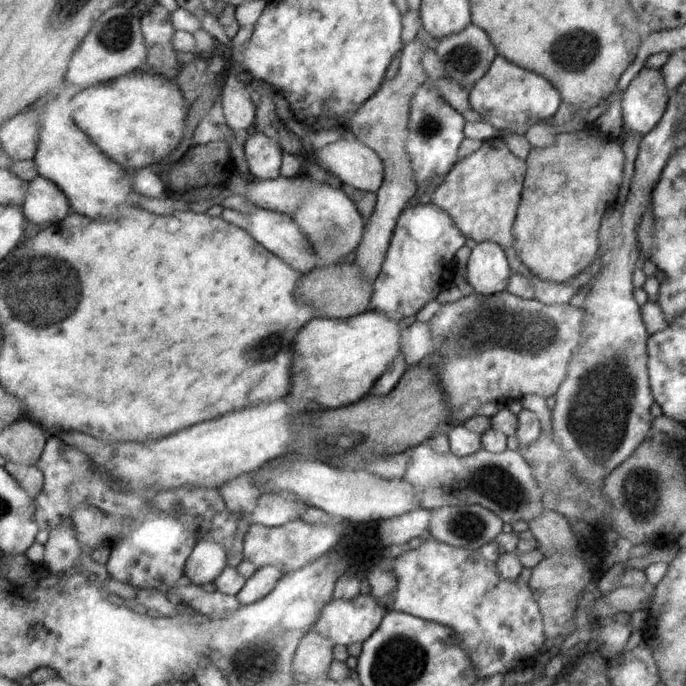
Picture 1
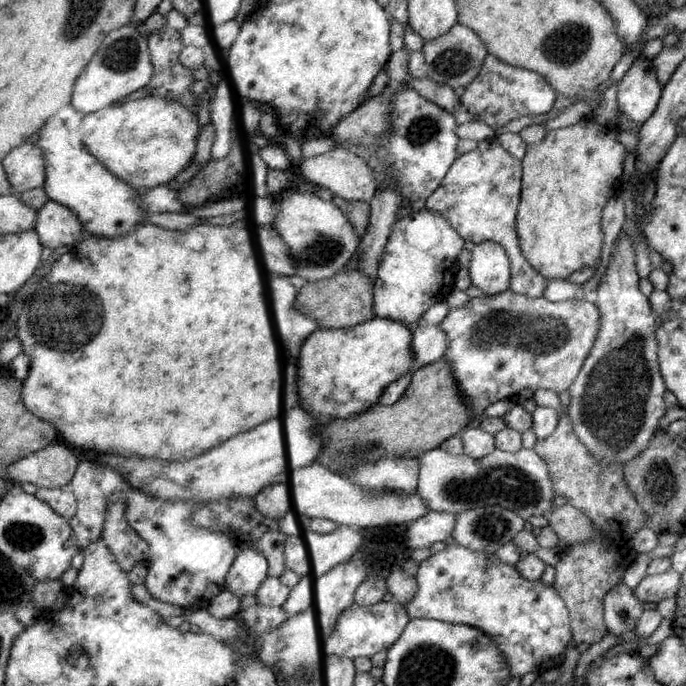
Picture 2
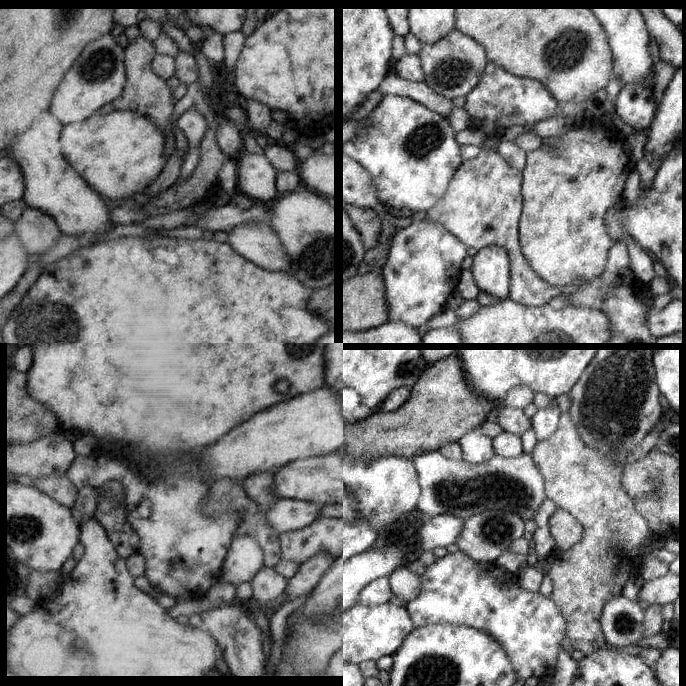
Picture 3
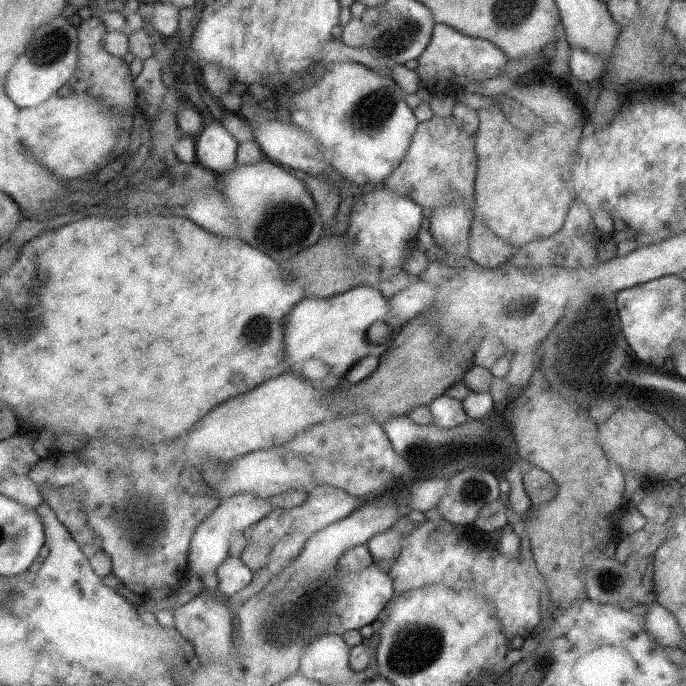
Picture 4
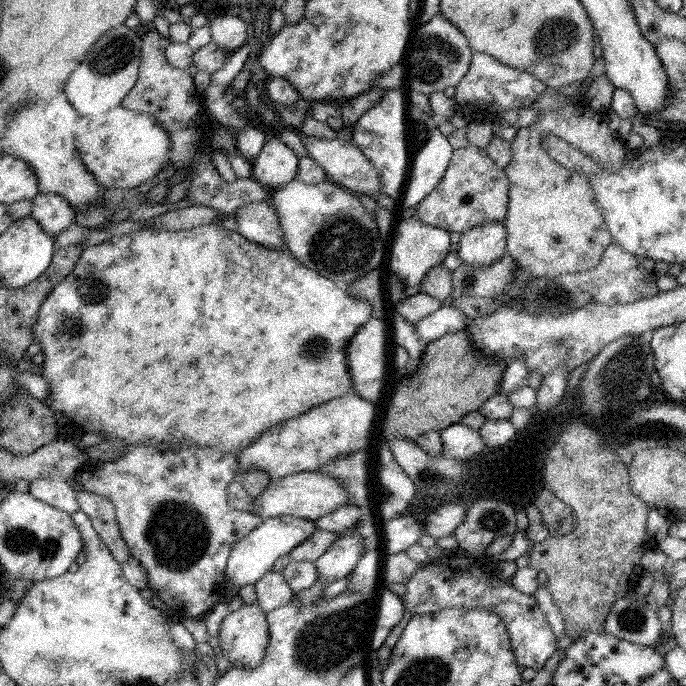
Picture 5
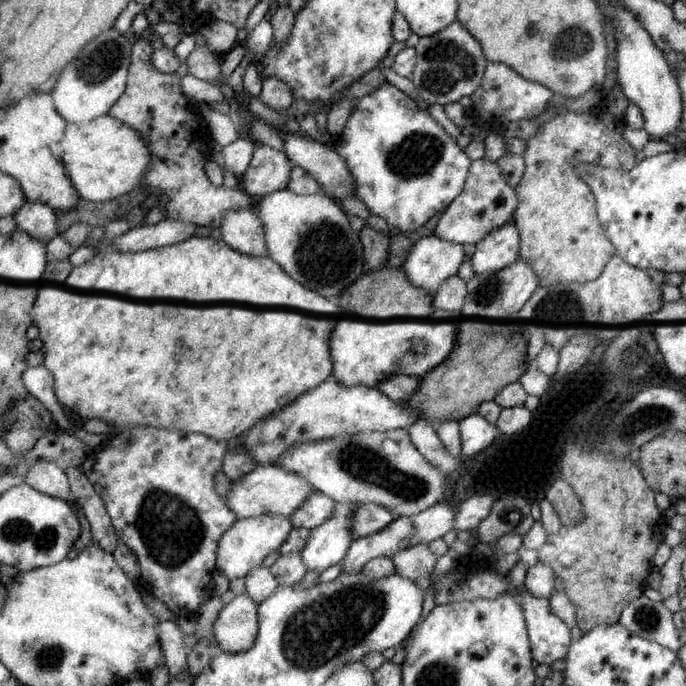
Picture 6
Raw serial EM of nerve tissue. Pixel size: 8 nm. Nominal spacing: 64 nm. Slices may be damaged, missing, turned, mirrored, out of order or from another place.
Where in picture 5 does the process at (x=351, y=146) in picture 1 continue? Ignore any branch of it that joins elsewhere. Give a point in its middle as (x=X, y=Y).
(x=346, y=167)

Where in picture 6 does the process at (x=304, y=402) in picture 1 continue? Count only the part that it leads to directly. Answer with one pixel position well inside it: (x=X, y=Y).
(x=372, y=341)

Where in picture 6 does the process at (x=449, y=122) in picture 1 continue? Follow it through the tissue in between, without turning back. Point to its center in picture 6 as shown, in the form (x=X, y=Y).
(x=404, y=167)

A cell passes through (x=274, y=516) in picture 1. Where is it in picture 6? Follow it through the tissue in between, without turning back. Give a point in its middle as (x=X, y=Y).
(x=249, y=540)

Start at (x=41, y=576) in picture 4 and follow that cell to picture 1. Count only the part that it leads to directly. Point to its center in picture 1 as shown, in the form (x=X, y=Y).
(x=116, y=656)

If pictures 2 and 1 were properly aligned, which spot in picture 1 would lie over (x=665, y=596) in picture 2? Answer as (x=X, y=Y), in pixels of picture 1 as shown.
(x=637, y=606)

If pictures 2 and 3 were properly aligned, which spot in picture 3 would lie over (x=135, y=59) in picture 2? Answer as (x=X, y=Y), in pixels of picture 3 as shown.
(x=112, y=70)

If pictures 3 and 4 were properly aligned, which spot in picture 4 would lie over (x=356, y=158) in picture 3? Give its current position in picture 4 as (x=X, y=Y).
(x=310, y=126)

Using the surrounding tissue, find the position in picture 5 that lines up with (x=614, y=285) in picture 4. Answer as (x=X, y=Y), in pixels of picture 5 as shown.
(x=651, y=323)

